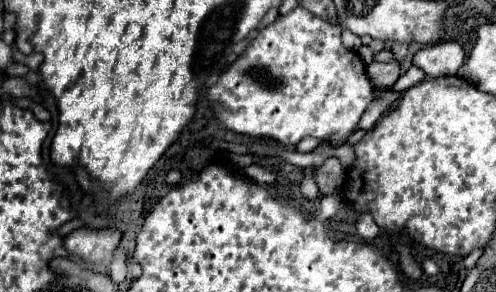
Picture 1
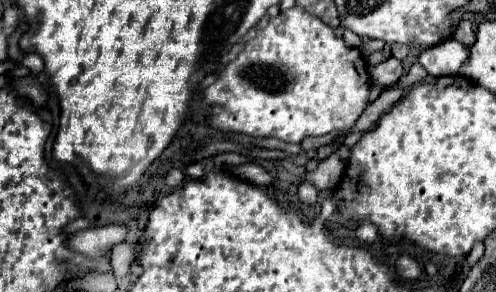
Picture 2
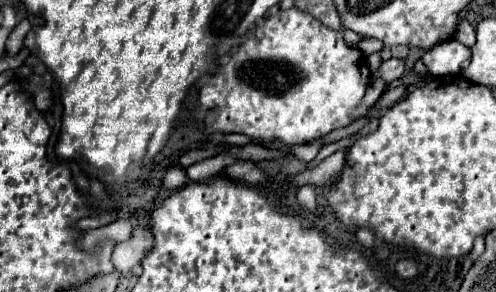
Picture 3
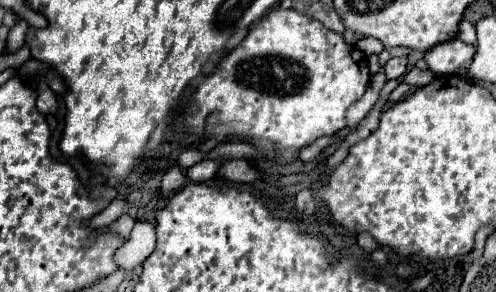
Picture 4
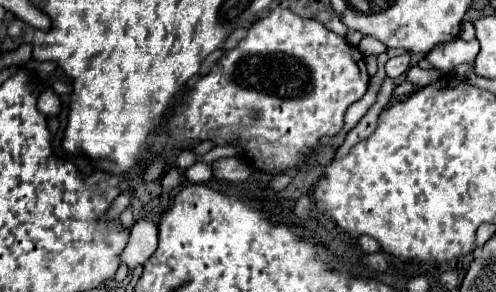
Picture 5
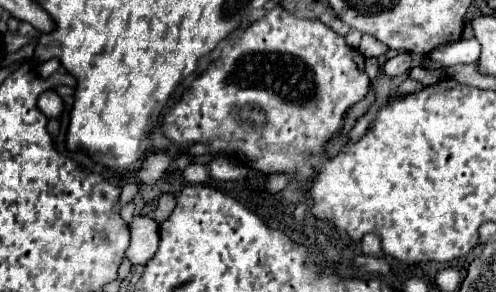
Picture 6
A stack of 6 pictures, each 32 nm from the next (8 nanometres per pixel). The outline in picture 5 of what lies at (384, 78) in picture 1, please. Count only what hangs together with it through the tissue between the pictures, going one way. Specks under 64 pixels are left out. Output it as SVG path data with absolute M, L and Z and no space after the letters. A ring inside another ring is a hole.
M402 54L402 56L396 56L396 58L390 58L386 62L386 76L390 78L398 78L400 74L404 74L406 70L410 68L410 54Z

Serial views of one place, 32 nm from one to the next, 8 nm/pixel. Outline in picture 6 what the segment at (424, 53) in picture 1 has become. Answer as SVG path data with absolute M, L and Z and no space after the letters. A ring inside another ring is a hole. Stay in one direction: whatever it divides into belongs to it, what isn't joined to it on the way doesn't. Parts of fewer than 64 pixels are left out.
M474 38L458 40L452 44L438 46L430 52L430 58L432 62L440 62L444 68L450 68L454 64L472 64L480 58L480 44Z

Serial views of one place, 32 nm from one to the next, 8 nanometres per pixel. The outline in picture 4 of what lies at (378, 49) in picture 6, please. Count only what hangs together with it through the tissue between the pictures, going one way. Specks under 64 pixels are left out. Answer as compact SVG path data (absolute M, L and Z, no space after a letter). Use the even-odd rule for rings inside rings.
M362 38L362 40L358 40L358 50L360 52L364 52L366 56L370 56L370 54L380 54L382 50L384 50L384 44L380 42L380 40L376 40L376 38Z

